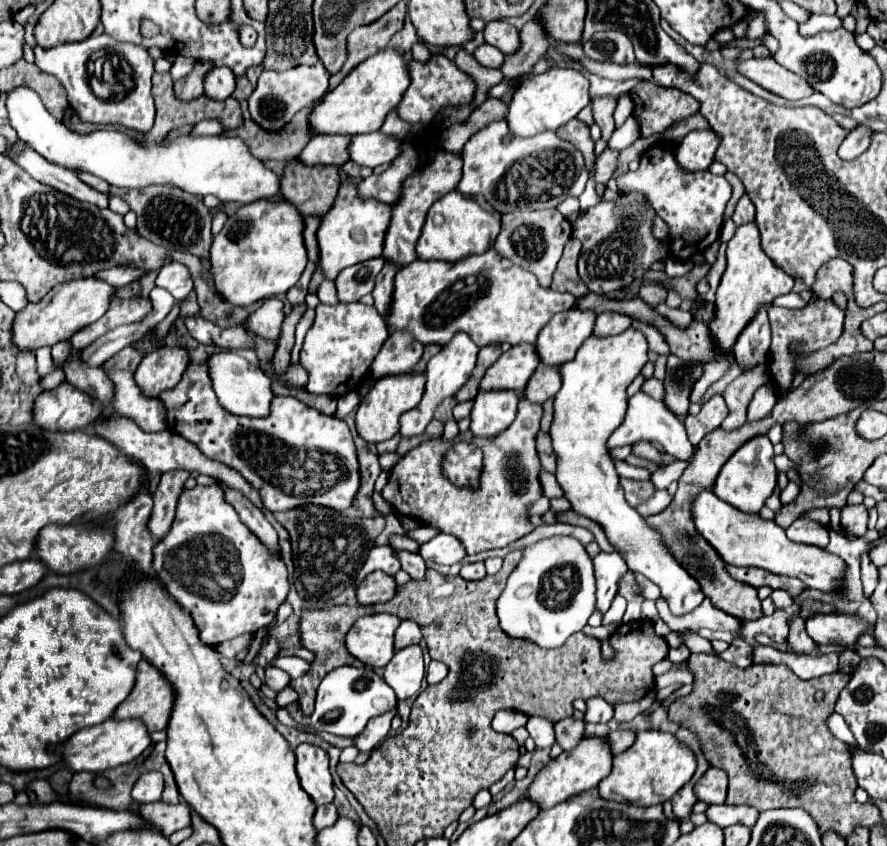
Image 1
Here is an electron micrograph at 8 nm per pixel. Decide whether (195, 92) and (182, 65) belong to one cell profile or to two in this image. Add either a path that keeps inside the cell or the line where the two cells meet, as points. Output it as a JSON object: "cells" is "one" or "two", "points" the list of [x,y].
{"cells":"two","points":[[174,81],[179,80],[179,78],[182,78],[183,76],[186,76],[193,69],[193,66],[196,64],[196,61]]}

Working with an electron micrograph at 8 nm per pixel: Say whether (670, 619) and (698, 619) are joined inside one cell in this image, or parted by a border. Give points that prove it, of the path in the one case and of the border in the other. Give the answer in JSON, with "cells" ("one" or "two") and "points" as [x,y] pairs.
{"cells":"one","points":[[684,622]]}

